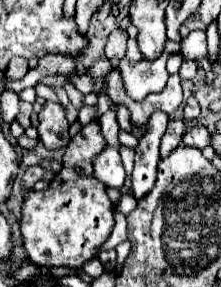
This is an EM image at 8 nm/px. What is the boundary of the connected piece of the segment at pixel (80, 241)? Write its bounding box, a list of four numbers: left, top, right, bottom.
[21,122,113,270]

